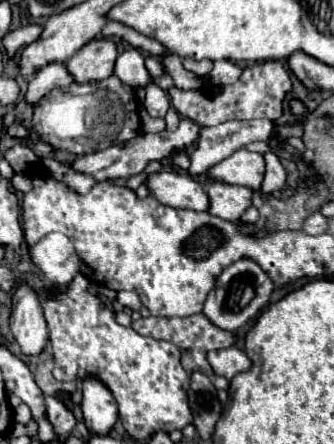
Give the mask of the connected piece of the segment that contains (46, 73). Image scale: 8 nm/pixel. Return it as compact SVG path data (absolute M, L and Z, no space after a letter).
M46 64L44 68L40 68L34 78L30 80L28 84L28 90L26 90L26 96L24 100L28 104L38 104L50 90L58 88L58 86L70 86L74 80L72 76L68 74L66 66L64 64Z

